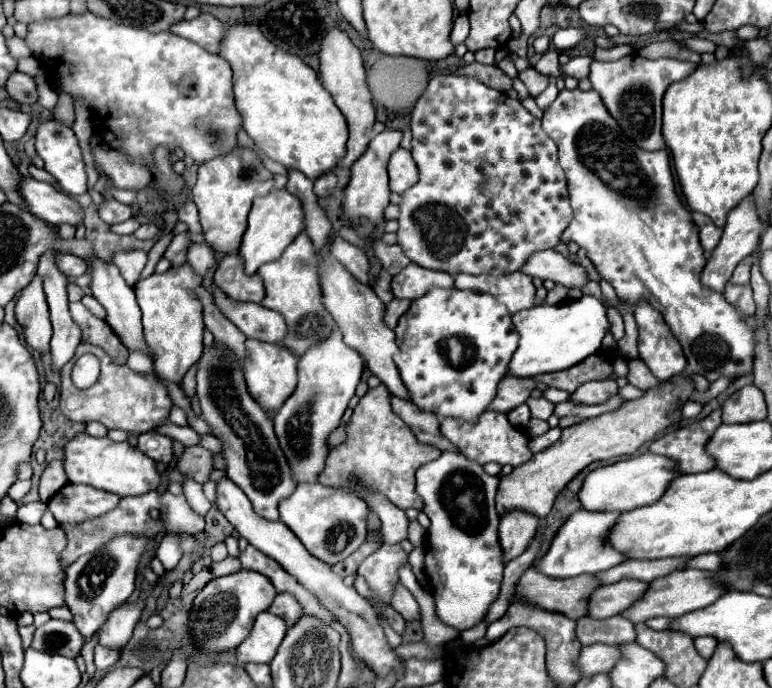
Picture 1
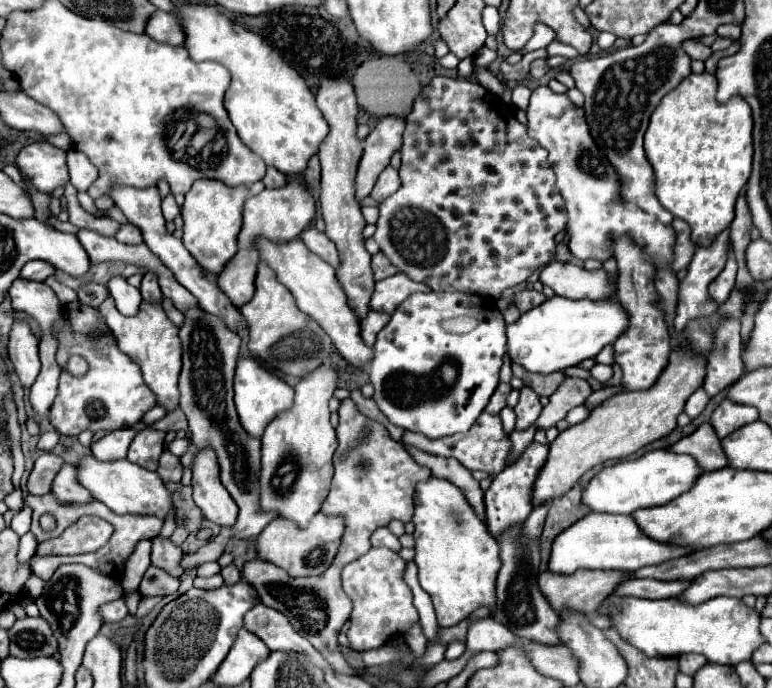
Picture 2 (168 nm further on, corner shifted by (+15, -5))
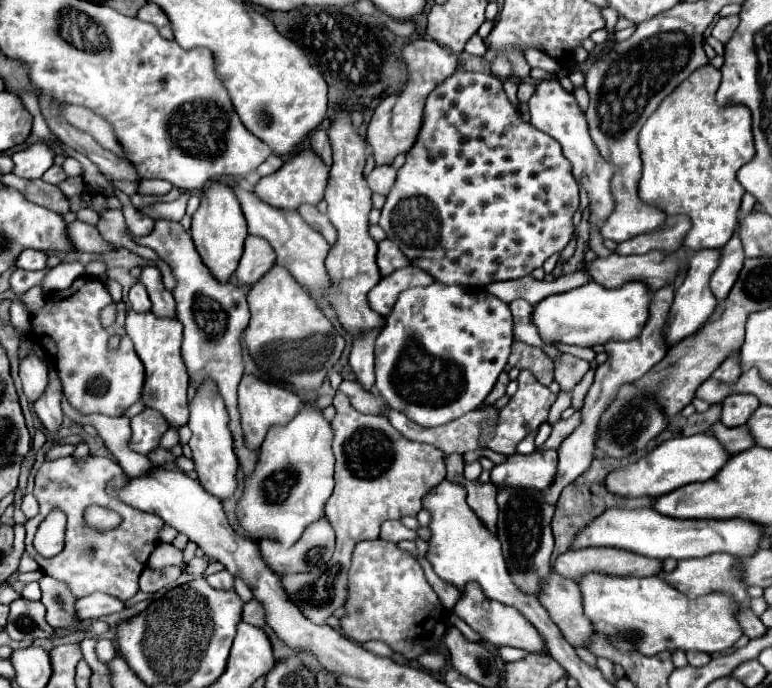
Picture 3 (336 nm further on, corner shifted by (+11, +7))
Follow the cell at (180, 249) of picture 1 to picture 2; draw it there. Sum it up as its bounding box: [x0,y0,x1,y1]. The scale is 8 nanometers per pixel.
[141,272,161,300]

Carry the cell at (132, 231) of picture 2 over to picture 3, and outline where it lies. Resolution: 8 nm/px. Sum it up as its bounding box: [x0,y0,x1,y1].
[123,198,155,238]

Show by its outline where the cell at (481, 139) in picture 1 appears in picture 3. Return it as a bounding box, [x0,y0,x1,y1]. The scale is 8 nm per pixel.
[379,70,579,286]

